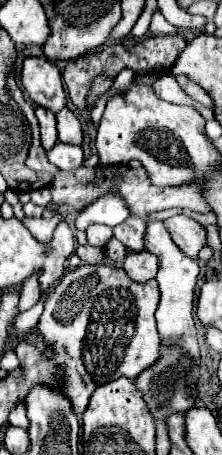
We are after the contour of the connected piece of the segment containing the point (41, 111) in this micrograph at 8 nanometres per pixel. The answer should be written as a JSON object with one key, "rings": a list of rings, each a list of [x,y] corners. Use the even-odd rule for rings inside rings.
{"rings":[[[36,108],[36,118],[38,118],[38,124],[40,124],[42,146],[46,150],[50,150],[58,142],[58,136],[56,136],[56,116],[50,110],[46,110],[46,108]]]}

